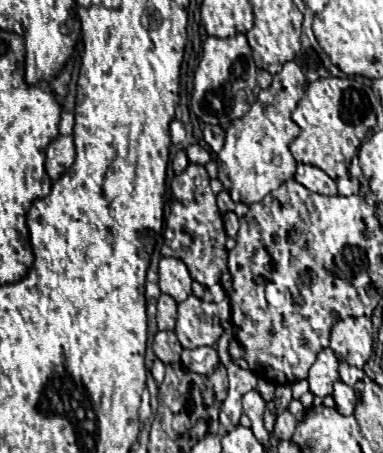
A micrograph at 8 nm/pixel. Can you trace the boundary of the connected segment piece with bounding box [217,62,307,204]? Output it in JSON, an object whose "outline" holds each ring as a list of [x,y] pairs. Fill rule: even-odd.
{"outline":[[[295,62],[283,64],[283,70],[273,76],[267,90],[261,90],[249,112],[233,120],[227,128],[223,150],[217,154],[219,180],[233,202],[253,204],[263,200],[271,190],[279,188],[295,174],[295,158],[289,152],[291,142],[299,136],[299,126],[291,120],[291,112],[307,90],[307,80]]]}

